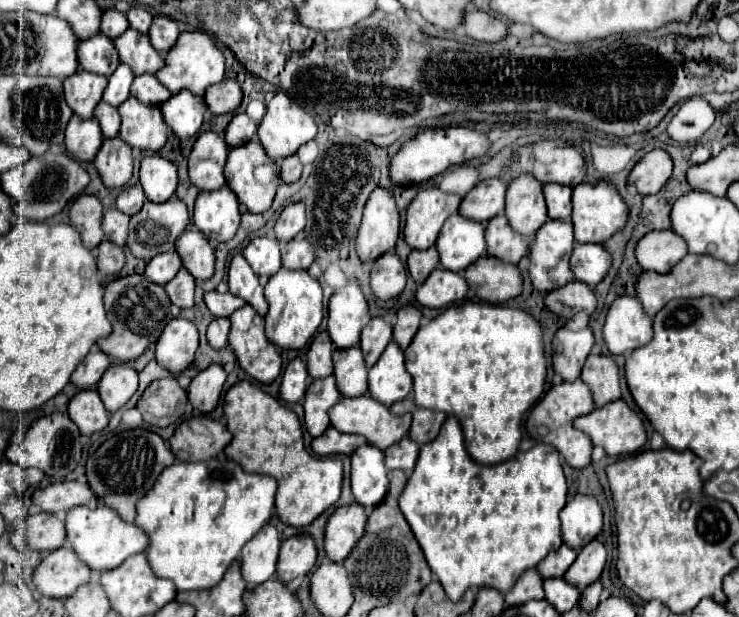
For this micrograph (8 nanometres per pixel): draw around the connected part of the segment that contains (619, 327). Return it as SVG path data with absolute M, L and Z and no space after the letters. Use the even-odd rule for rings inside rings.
M633 296L617 298L603 326L603 338L611 354L629 354L653 338L653 318Z

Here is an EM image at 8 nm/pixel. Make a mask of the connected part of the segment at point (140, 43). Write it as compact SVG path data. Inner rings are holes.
M133 28L123 32L123 36L115 40L115 48L119 52L119 60L127 64L135 76L145 72L155 74L165 64L163 56L149 42L149 36L135 32Z

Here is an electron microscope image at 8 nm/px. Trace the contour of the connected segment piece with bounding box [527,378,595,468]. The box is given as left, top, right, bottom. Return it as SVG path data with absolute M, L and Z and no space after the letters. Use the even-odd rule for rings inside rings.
M577 378L575 382L561 382L561 384L553 386L553 388L543 396L543 400L539 400L539 402L535 404L535 408L531 410L531 414L529 414L529 418L527 418L527 430L529 430L529 432L535 432L537 426L547 426L549 434L543 436L541 442L553 444L553 446L565 456L565 460L567 460L569 466L573 466L573 468L585 468L585 466L591 462L593 442L591 442L591 438L589 438L585 432L581 432L581 430L577 430L577 428L573 426L573 420L575 420L577 416L583 416L583 414L587 414L587 412L593 412L593 408L595 408L593 394L591 394L589 386L587 386L581 378Z

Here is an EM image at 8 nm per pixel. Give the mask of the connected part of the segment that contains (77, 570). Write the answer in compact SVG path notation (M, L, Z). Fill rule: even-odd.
M71 546L49 552L33 576L37 590L51 598L67 598L87 580L91 580L91 568L79 560Z

